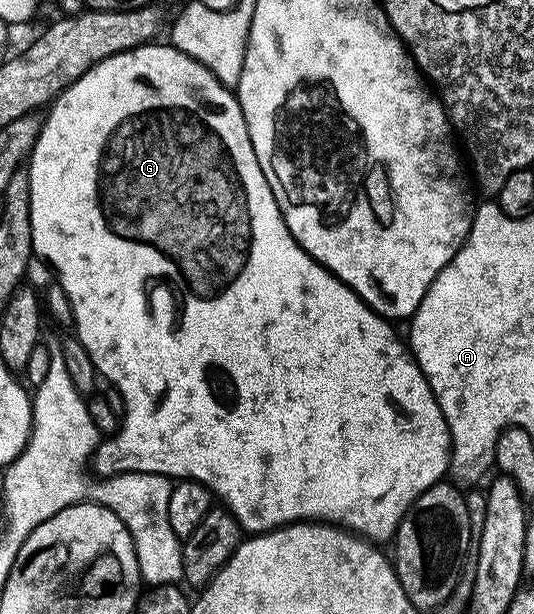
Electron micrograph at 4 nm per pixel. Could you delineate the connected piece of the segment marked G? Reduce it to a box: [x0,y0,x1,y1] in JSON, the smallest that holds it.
[25,41,451,545]

